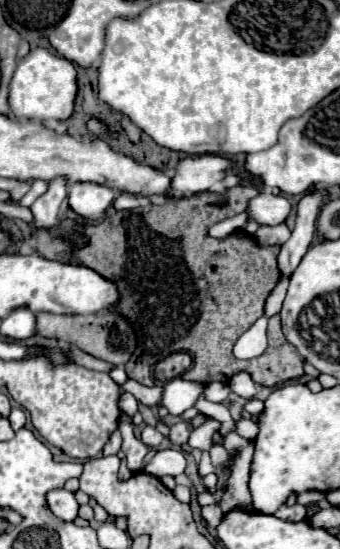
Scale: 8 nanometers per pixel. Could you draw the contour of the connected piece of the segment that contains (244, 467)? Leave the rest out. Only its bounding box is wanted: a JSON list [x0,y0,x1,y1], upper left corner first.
[219,442,253,512]

